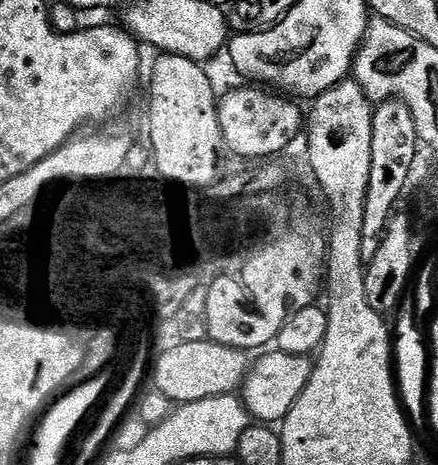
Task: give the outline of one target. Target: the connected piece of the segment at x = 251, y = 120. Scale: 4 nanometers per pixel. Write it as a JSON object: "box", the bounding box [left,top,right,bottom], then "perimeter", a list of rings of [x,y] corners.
{"box":[218,84,304,160],"perimeter":[[[242,84],[239,90],[223,93],[218,103],[218,119],[227,151],[238,158],[262,158],[258,160],[282,156],[293,144],[298,129],[304,126],[304,110],[297,105],[301,106],[281,93],[254,84]]]}

